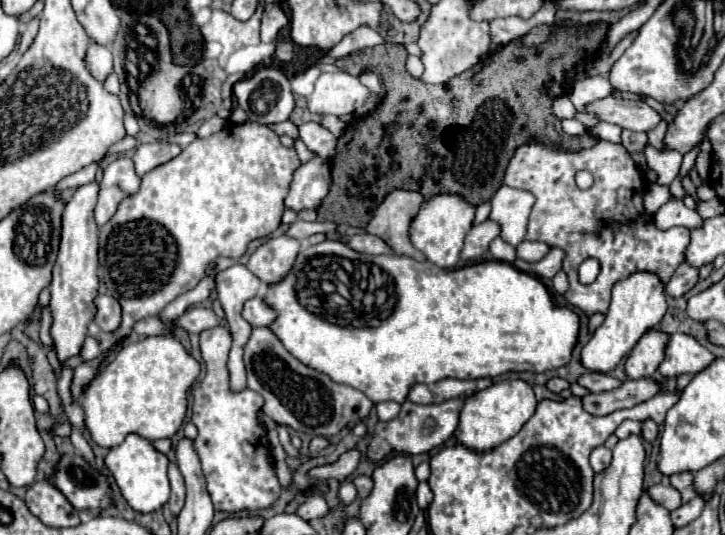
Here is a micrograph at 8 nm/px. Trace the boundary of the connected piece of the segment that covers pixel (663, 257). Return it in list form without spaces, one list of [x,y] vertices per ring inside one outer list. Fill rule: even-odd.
[[[528,141],[514,151],[504,173],[504,183],[530,191],[536,197],[526,239],[542,241],[566,253],[562,261],[562,271],[570,281],[566,301],[586,315],[608,311],[612,285],[620,277],[628,277],[636,269],[656,269],[664,277],[664,283],[668,283],[676,267],[686,259],[690,231],[686,227],[672,227],[668,231],[656,227],[654,217],[644,209],[646,179],[620,143],[598,141],[590,149],[570,151],[564,147],[552,149],[542,141]],[[582,169],[594,177],[590,189],[576,185],[576,173]],[[610,221],[614,221],[612,227]],[[590,257],[598,259],[600,273],[594,283],[582,285],[578,281],[578,267]]]

